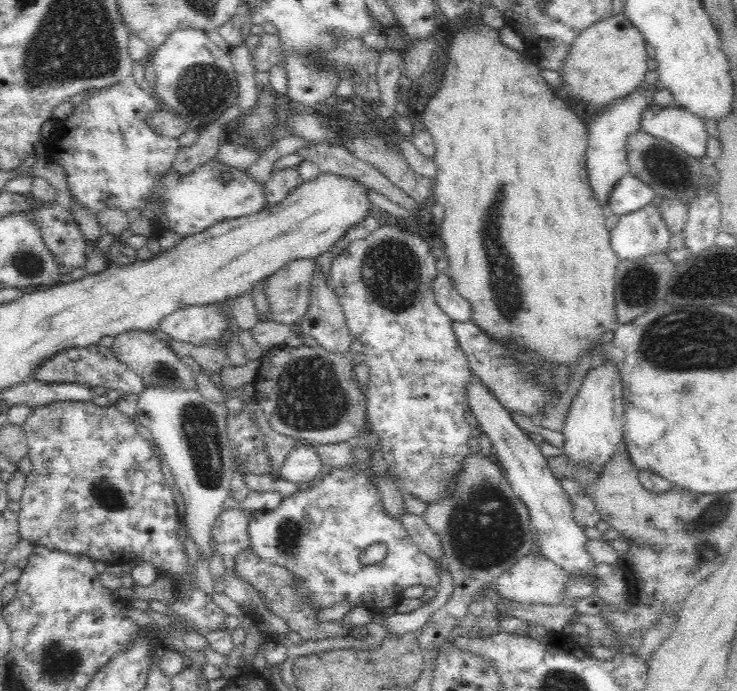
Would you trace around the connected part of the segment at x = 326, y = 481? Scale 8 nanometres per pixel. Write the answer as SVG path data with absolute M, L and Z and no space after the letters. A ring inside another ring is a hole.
M358 467L326 469L308 489L283 497L278 507L267 511L254 511L250 516L248 538L252 554L270 564L287 568L293 576L299 578L295 584L297 596L309 604L315 604L317 610L330 608L338 602L348 602L352 607L364 607L371 613L381 613L383 608L395 607L400 603L404 598L402 591L408 586L437 586L440 582L435 562L414 544L401 521L392 519L384 511L377 486ZM308 505L322 510L324 519L319 526L306 523L305 511ZM376 542L384 542L388 546L386 558L378 564L360 563L360 550Z

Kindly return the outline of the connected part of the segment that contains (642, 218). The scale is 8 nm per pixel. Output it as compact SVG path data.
M653 204L620 216L609 232L610 246L620 261L660 255L668 250L672 236L658 207Z

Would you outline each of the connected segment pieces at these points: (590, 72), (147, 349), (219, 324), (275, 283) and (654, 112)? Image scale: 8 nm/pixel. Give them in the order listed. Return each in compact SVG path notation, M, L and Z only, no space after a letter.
M623 12L599 20L580 32L569 48L559 70L562 92L568 100L579 100L589 108L612 103L642 85L649 56L644 37Z
M130 330L122 332L114 337L111 349L116 358L126 364L135 374L143 379L143 383L153 388L184 388L185 390L196 390L196 376L180 357L164 342L156 337L153 332L142 332L141 330Z
M217 305L180 308L166 316L159 323L159 328L170 338L180 342L189 342L196 346L200 344L220 346L223 344L222 332L230 328L230 322L226 320L223 308Z
M298 259L288 262L269 277L264 288L271 307L271 319L291 325L301 323L308 312L312 276L321 270L317 260Z
M650 104L640 118L640 128L649 135L676 144L692 158L706 156L708 134L702 119L676 106Z

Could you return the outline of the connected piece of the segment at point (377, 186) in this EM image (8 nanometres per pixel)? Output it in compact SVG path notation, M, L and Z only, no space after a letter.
M313 144L305 149L297 151L303 160L310 161L319 167L320 172L331 172L344 178L351 178L361 182L366 188L371 188L383 194L388 200L399 206L418 213L420 204L402 192L392 184L377 168L371 164L356 158L344 145L334 146L333 144Z

